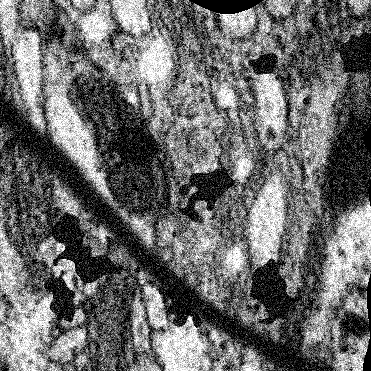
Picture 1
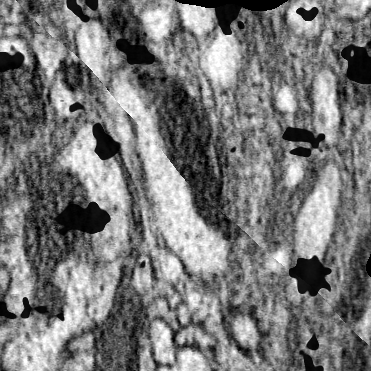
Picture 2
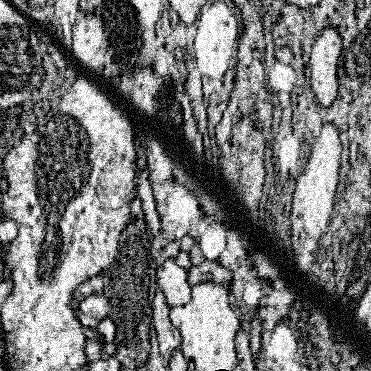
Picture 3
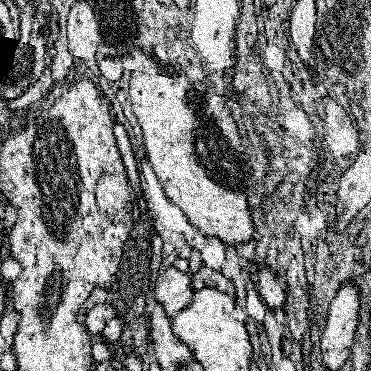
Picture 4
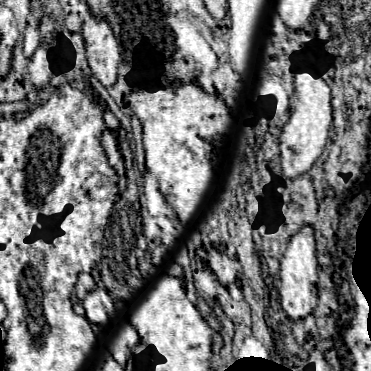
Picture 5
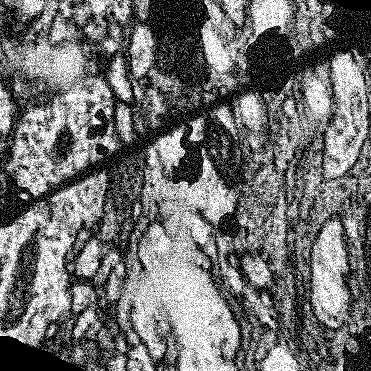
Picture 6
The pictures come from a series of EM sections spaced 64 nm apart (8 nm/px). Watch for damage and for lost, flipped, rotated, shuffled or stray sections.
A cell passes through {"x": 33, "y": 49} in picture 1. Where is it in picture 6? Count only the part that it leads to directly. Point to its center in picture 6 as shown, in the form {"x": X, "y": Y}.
{"x": 143, "y": 44}

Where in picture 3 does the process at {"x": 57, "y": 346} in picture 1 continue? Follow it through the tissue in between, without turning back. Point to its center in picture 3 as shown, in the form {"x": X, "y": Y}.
{"x": 93, "y": 310}

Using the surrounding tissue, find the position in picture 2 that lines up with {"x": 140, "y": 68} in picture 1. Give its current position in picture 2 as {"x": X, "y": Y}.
{"x": 201, "y": 65}

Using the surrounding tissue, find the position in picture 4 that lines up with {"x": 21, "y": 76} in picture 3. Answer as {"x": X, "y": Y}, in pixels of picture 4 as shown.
{"x": 22, "y": 81}

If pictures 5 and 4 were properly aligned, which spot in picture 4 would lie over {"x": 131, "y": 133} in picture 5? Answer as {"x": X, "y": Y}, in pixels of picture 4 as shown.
{"x": 134, "y": 132}

